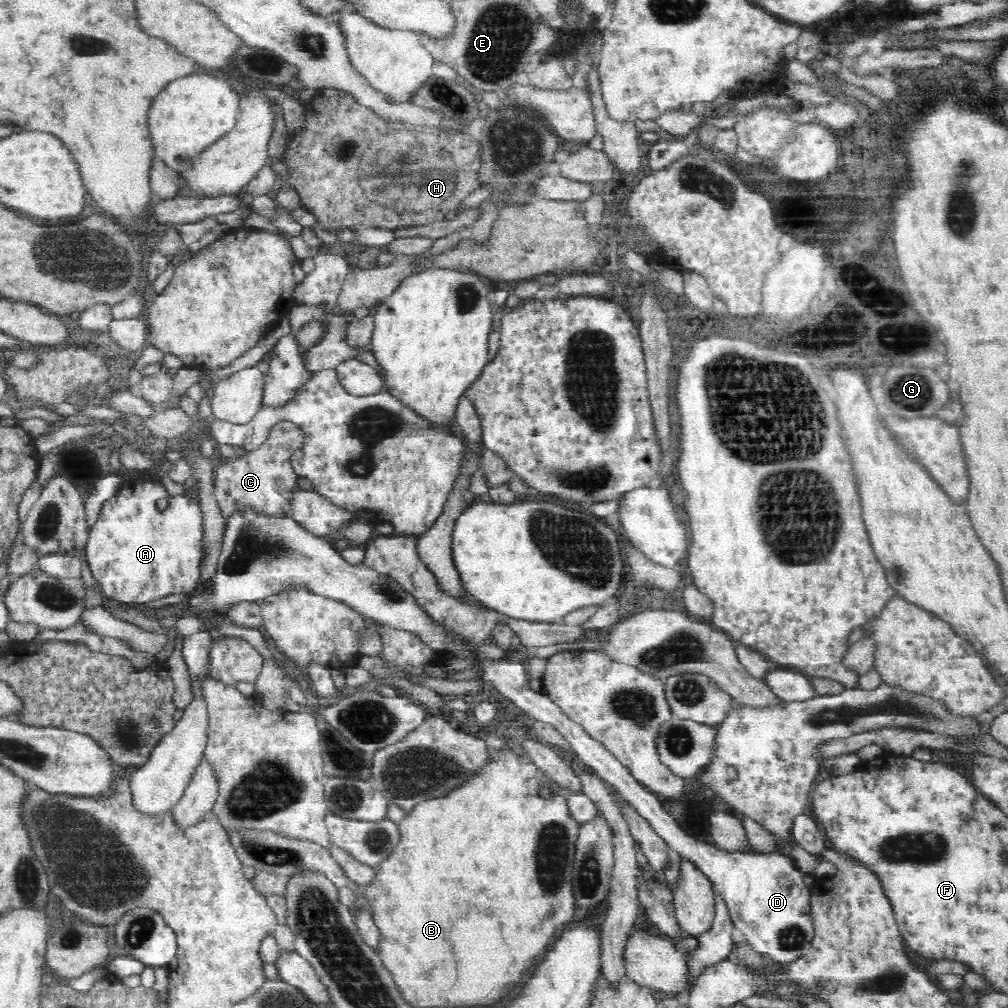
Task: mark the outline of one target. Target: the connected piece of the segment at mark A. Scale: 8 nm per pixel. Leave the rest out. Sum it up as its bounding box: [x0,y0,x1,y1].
[85,479,202,606]

